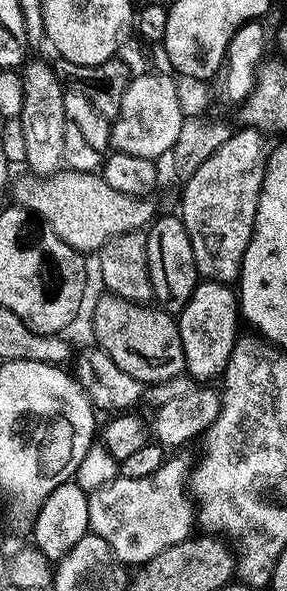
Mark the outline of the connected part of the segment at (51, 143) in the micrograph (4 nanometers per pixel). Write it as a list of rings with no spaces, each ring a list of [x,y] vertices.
[[[28,62],[21,71],[26,83],[25,105],[21,116],[25,129],[26,166],[31,167],[35,177],[51,177],[64,166],[63,154],[67,151],[69,124],[63,100],[65,87],[64,84],[63,87],[59,84],[58,77],[45,64],[30,63]]]

